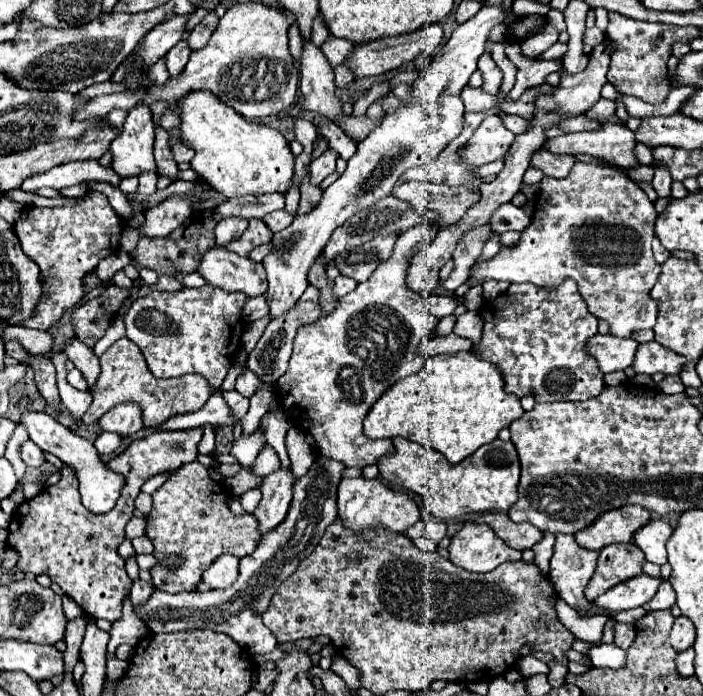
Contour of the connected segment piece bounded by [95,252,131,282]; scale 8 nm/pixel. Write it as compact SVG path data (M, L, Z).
M118 252L117 254L102 259L95 270L95 274L102 282L105 282L110 280L114 276L115 272L123 269L130 263L131 258L127 253Z

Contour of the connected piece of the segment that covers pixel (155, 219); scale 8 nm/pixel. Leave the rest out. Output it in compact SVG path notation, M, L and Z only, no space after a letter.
M193 194L169 196L165 202L149 208L145 212L145 222L141 224L139 232L149 238L169 236L175 228L179 228L183 224L183 220L187 220L191 216L191 204L195 200L197 198L193 198Z

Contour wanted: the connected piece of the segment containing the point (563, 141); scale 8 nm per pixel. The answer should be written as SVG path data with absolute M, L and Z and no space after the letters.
M601 124L599 130L551 138L543 148L551 154L589 154L633 170L641 166L633 152L635 144L635 134L625 124Z

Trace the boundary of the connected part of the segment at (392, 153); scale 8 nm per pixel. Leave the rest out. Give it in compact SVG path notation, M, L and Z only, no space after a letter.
M483 6L471 20L457 26L447 44L433 56L429 68L413 82L409 100L397 110L389 112L371 134L357 144L357 152L349 160L347 170L323 192L321 200L307 214L299 214L293 222L273 234L273 248L263 258L269 280L269 306L271 316L285 314L305 292L307 272L315 258L327 246L335 228L343 226L359 210L373 206L387 198L405 170L433 162L445 146L455 140L463 130L463 100L461 90L467 86L469 76L477 70L477 60L485 52L487 34L495 24L503 22L499 6Z

